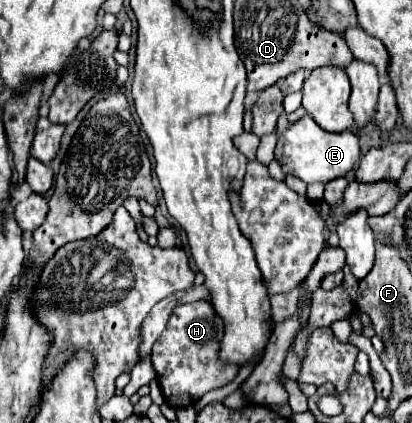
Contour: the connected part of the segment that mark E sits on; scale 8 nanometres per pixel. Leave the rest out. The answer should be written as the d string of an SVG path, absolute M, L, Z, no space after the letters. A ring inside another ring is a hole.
M306 114L302 120L288 126L284 136L276 144L274 156L282 164L284 174L296 174L306 184L312 184L312 182L328 184L334 178L342 178L348 172L352 172L354 166L360 162L362 152L360 152L358 134L354 134L352 130L338 132L338 134L326 132Z

